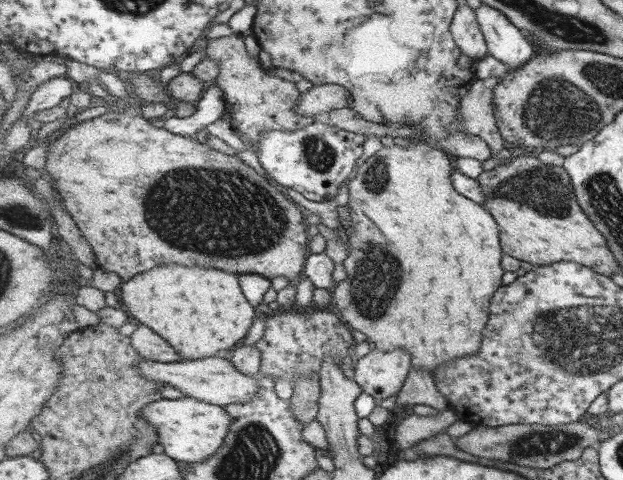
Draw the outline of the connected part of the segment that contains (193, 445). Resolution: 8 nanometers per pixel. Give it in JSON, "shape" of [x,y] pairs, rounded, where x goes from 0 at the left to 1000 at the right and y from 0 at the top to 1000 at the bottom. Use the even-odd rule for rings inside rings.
{"shape":[[[308,827],[252,833],[233,846],[226,863],[234,879],[250,890],[265,946],[299,967],[318,967],[342,952],[361,927],[374,894],[374,873],[360,846]]]}

